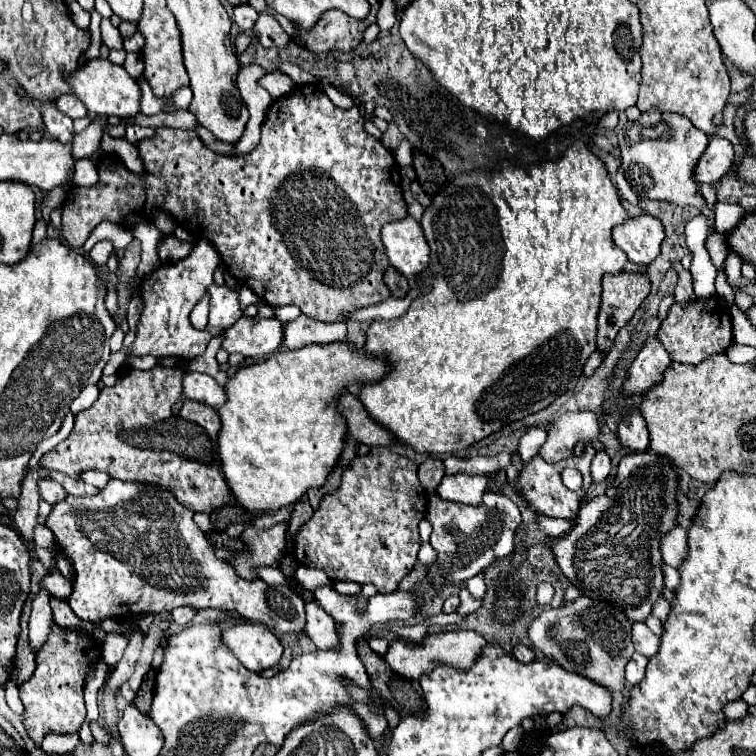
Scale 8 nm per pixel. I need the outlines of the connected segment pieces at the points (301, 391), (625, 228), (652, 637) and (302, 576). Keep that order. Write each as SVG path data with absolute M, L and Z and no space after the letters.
M335 341L335 343L327 343L327 345L319 345L319 343L311 343L311 345L305 345L297 351L279 351L271 357L267 357L265 361L261 363L255 363L255 365L247 365L247 367L241 367L235 377L231 377L225 385L225 393L227 393L227 403L219 409L219 417L221 417L221 431L219 431L219 457L221 457L221 465L223 465L223 475L233 491L233 497L237 499L237 503L241 503L245 509L249 511L277 511L281 507L287 507L287 505L293 505L297 503L311 487L323 487L329 473L333 471L333 467L337 465L341 453L343 453L343 447L345 447L345 439L347 439L347 421L343 419L343 413L339 413L337 409L337 401L339 401L339 395L343 391L347 391L349 385L355 385L355 383L377 383L381 381L385 375L389 373L389 359L383 357L383 355L371 355L367 351L361 351L357 349L355 345L351 345L349 341Z
M651 215L629 217L625 223L613 229L613 241L627 253L627 257L637 265L649 265L661 249L663 225Z
M633 623L633 645L637 653L655 657L659 653L659 643L661 639L645 623Z
M299 567L295 571L295 581L307 591L313 591L319 585L329 585L331 583L331 579L323 571L315 571L311 567Z

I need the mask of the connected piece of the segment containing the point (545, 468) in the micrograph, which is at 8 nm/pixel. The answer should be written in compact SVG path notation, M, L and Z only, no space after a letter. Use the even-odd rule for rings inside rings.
M591 445L585 447L585 451L583 451L581 457L569 455L567 459L561 459L561 461L555 463L555 465L549 465L547 461L543 461L541 455L535 455L533 459L529 459L529 461L525 463L525 467L521 469L519 477L515 479L515 489L517 489L519 497L521 497L533 511L537 511L537 513L541 513L541 515L547 515L547 517L555 517L555 519L575 519L575 515L577 515L577 511L579 511L579 507L581 507L583 499L585 499L585 493L587 493L587 489L589 489L591 483L593 483L593 481L591 481L591 473L589 473L589 463L591 463L593 455L595 455L595 449L593 449ZM565 467L575 467L575 469L581 471L581 475L583 475L583 487L581 487L579 491L571 491L571 489L567 489L567 487L563 485L559 473L561 473Z

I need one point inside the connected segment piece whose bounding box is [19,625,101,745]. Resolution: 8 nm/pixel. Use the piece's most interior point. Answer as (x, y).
(53, 697)

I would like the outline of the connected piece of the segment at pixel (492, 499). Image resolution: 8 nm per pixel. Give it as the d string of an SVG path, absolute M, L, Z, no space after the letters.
M485 491L479 507L465 503L451 503L439 495L429 495L427 521L433 525L431 547L437 553L437 561L427 567L425 583L413 589L413 595L421 599L421 605L431 603L443 589L461 585L471 577L483 573L495 559L505 557L513 551L513 537L521 527L521 511L513 499L503 493Z

